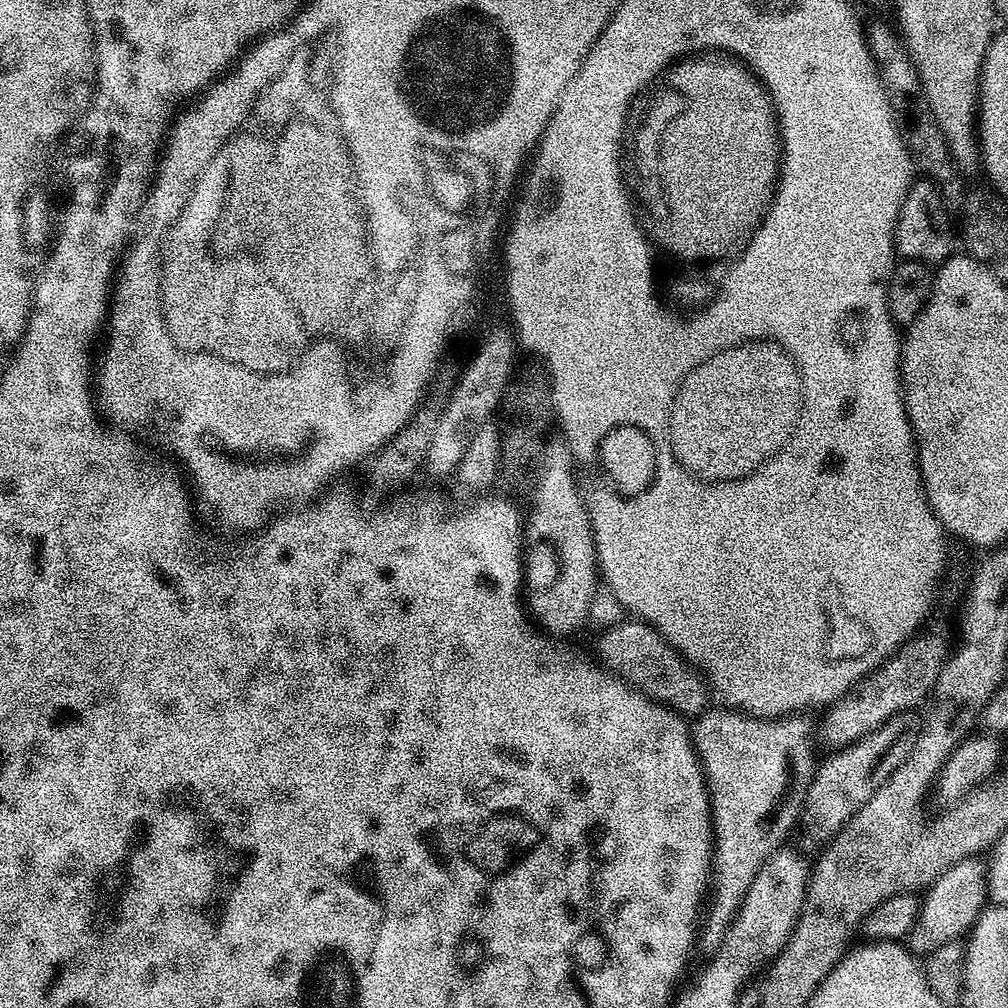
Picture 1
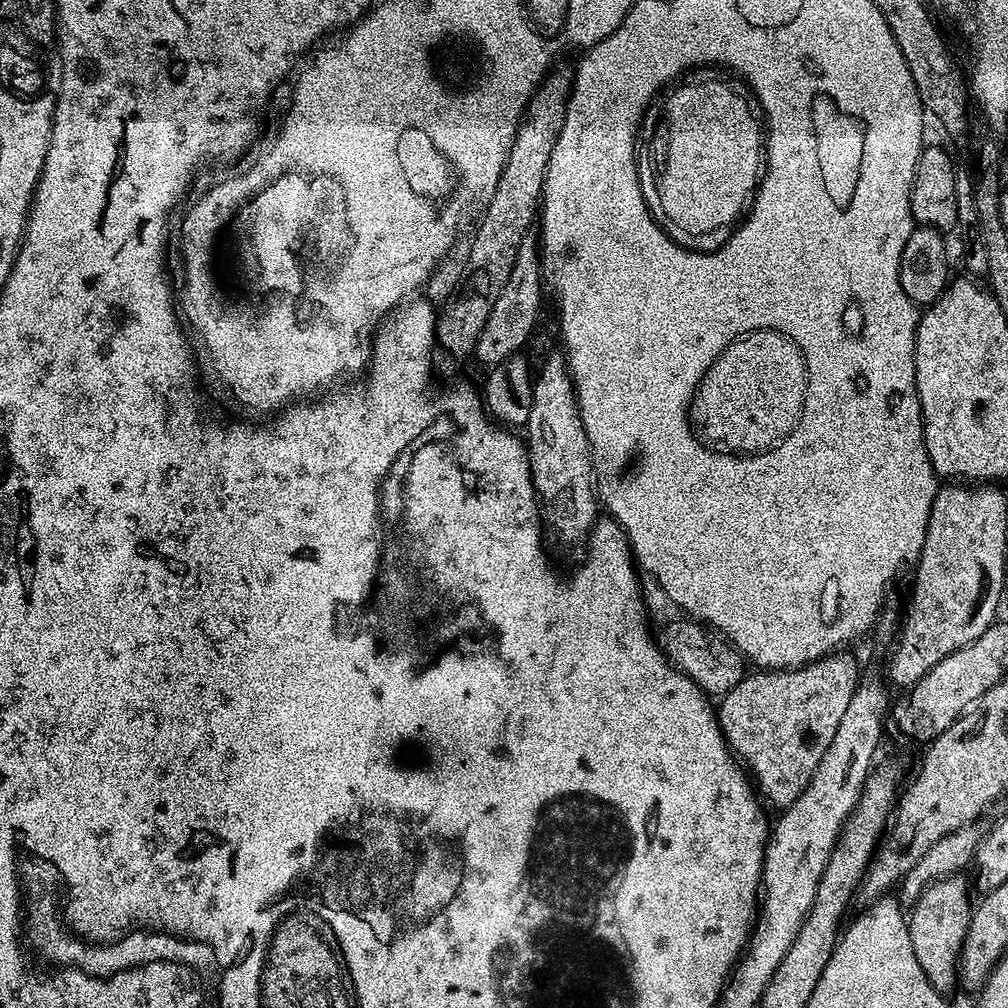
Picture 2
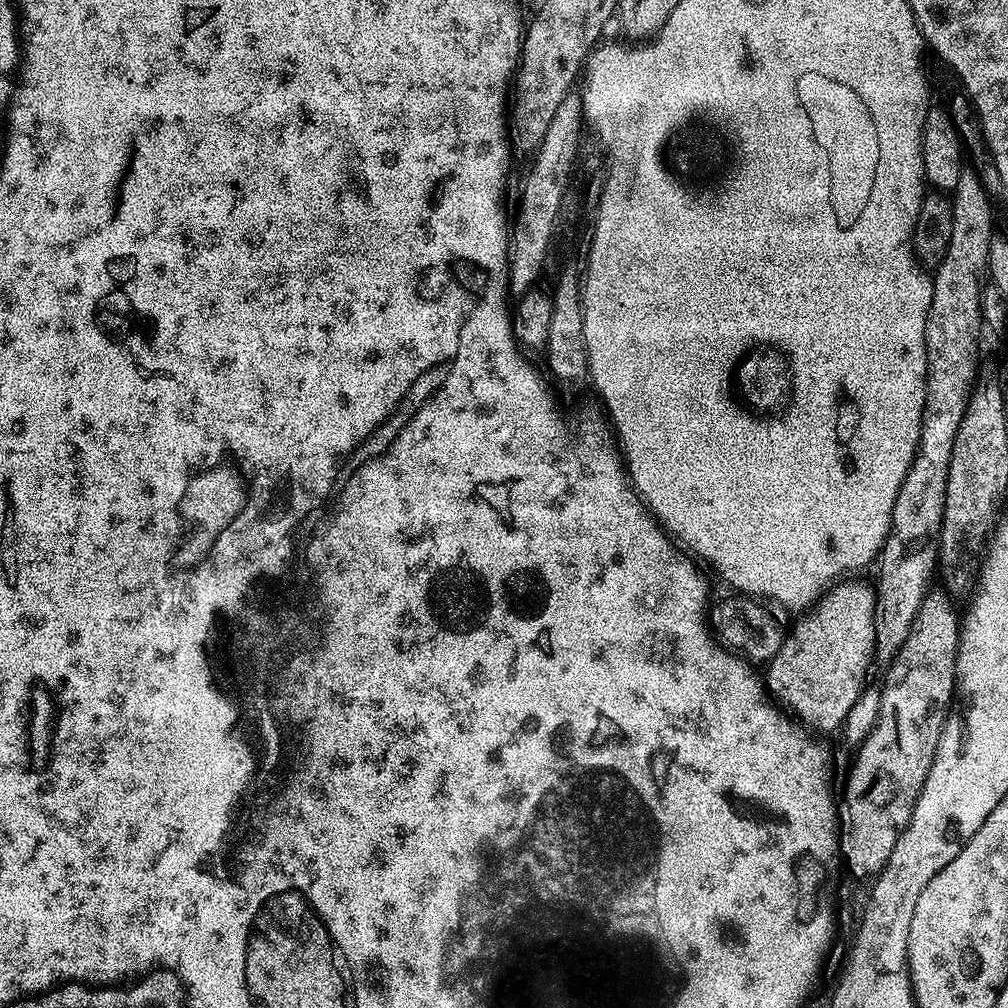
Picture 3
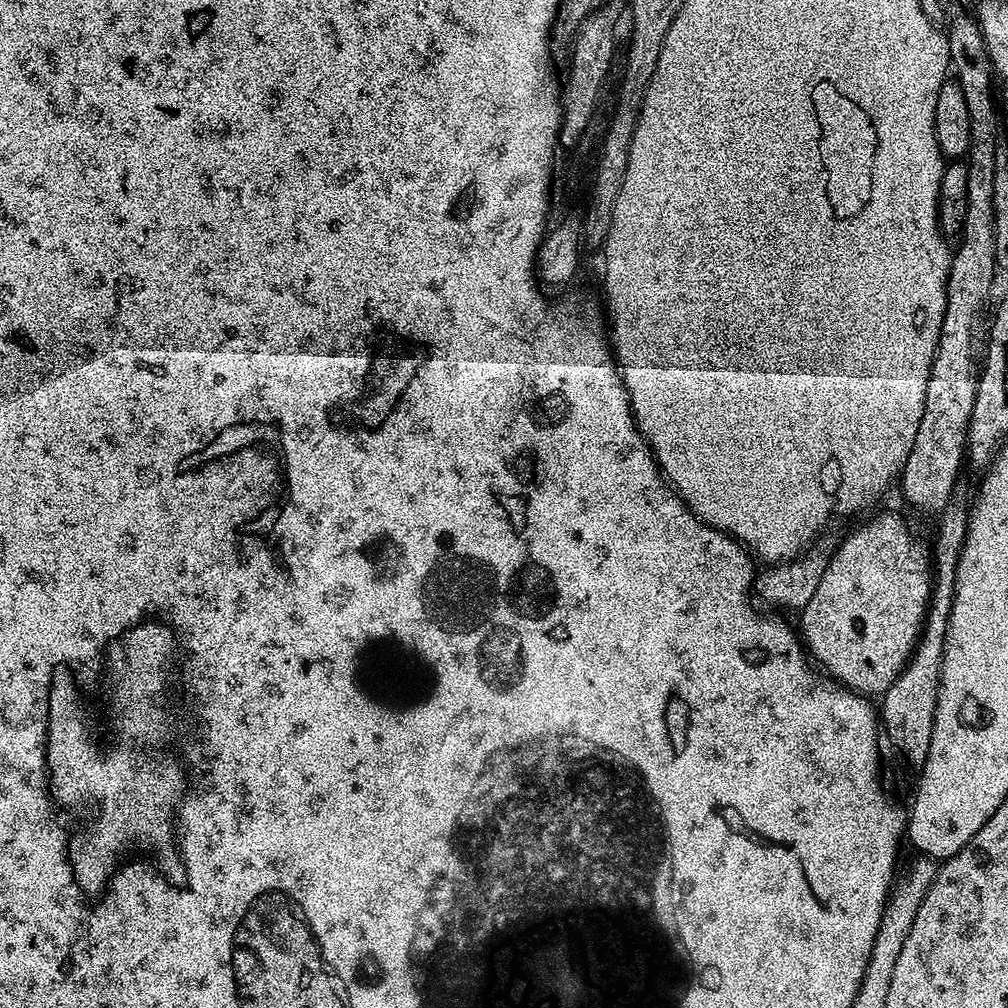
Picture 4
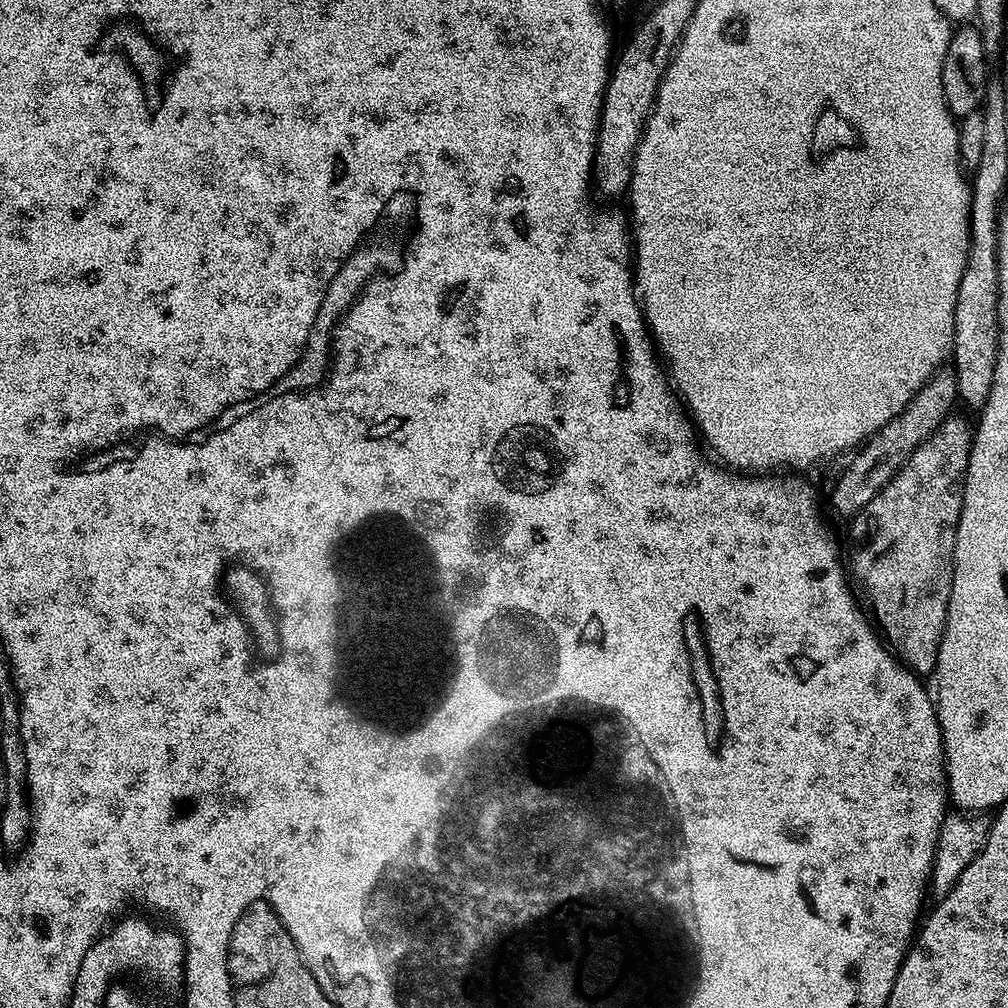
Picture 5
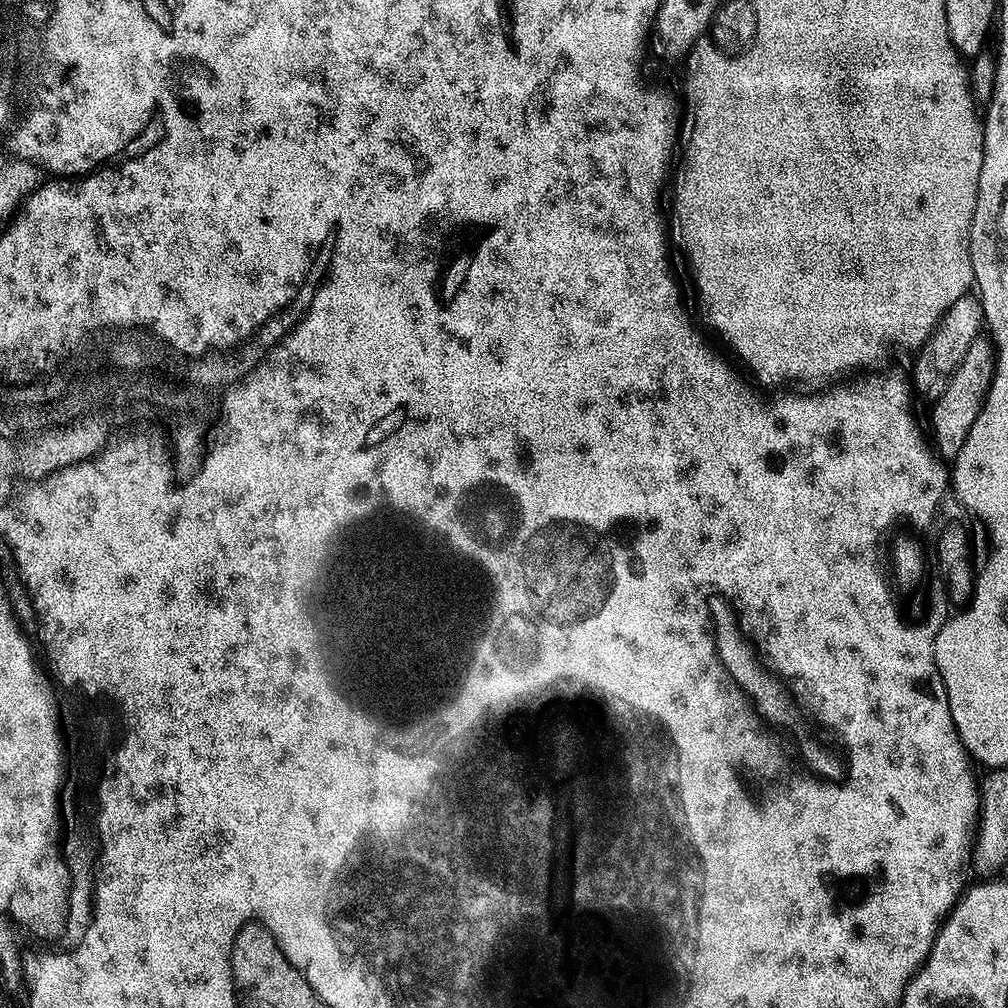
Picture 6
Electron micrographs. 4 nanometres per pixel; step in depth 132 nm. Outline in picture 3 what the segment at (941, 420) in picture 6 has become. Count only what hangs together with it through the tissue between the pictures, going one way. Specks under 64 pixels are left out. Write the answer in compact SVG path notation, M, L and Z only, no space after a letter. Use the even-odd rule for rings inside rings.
M842 585L829 588L811 611L803 615L806 617L793 626L792 632L790 628L778 654L766 664L766 688L771 699L777 705L785 704L801 725L809 724L820 732L832 732L835 728L837 731L843 725L850 706L858 702L866 687L864 679L874 661L873 585Z

